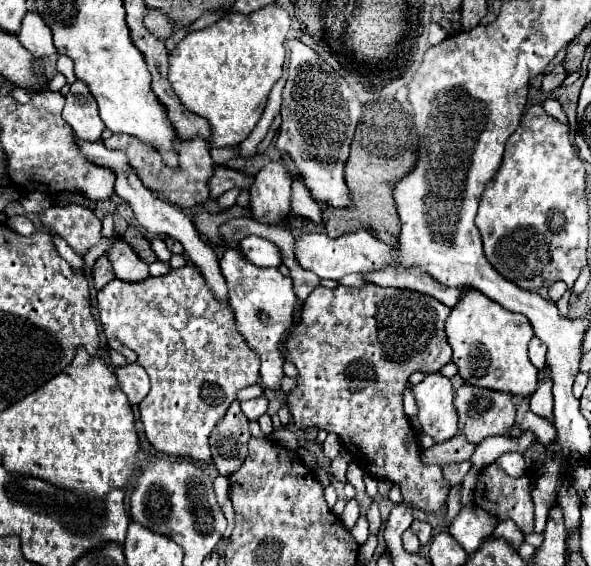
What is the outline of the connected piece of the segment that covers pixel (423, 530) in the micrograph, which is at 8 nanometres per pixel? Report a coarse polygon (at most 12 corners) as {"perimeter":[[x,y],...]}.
{"perimeter":[[414,520],[410,528],[418,534],[422,546],[430,542],[428,522]]}

